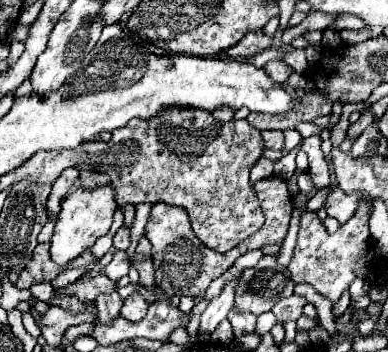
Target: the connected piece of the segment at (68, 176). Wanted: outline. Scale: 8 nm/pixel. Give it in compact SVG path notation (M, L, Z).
M68 168L59 176L59 178L53 184L53 191L47 201L47 209L51 213L59 213L61 210L61 201L67 195L67 192L73 183L77 183L79 179L79 171L76 168Z

